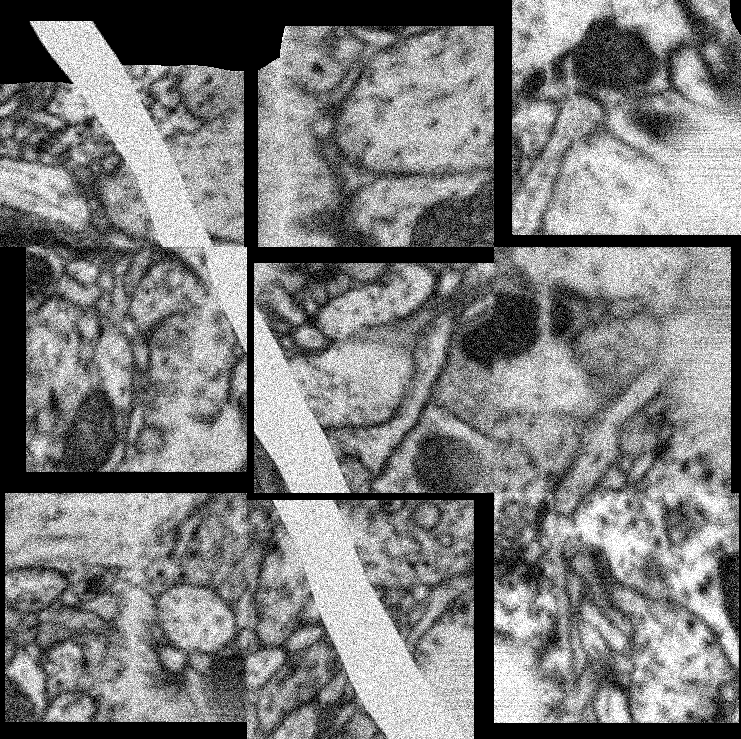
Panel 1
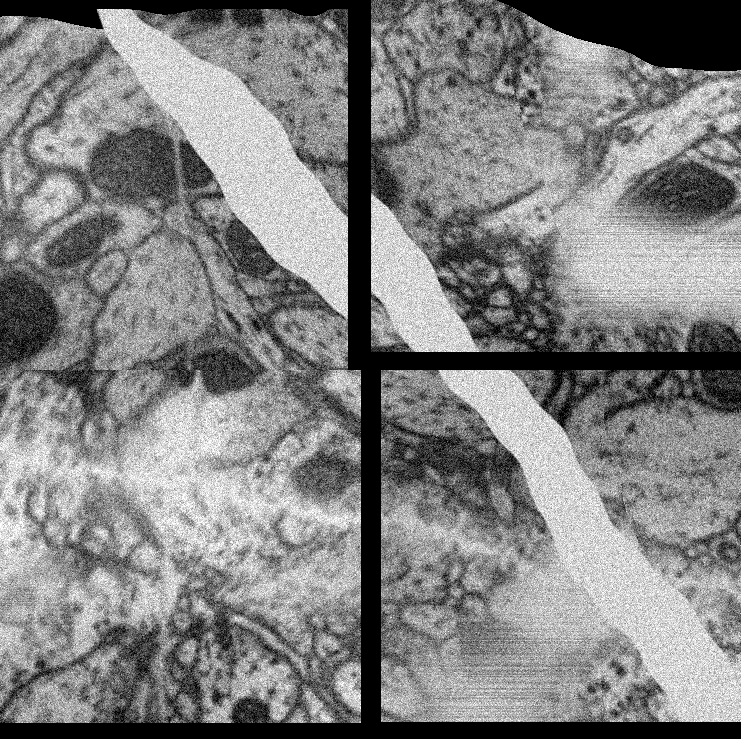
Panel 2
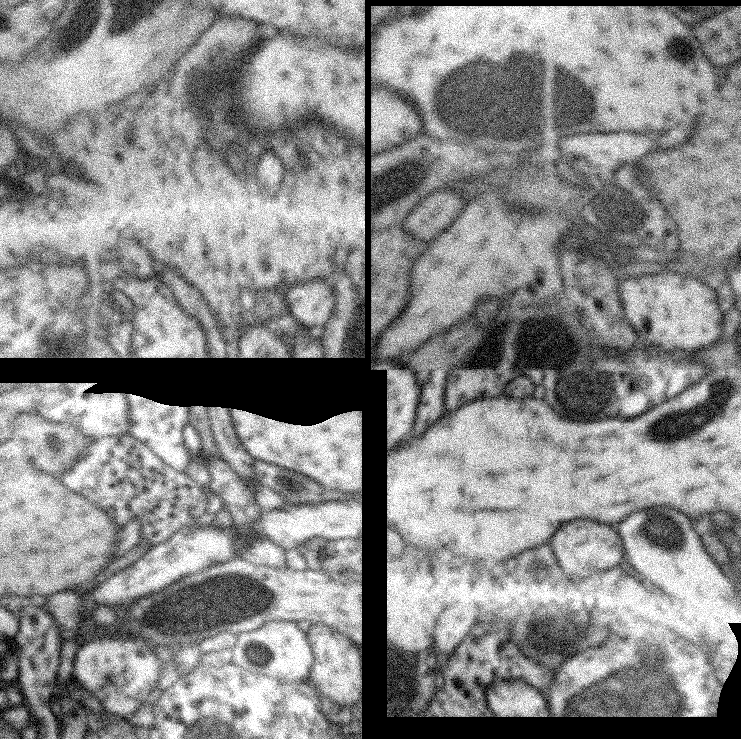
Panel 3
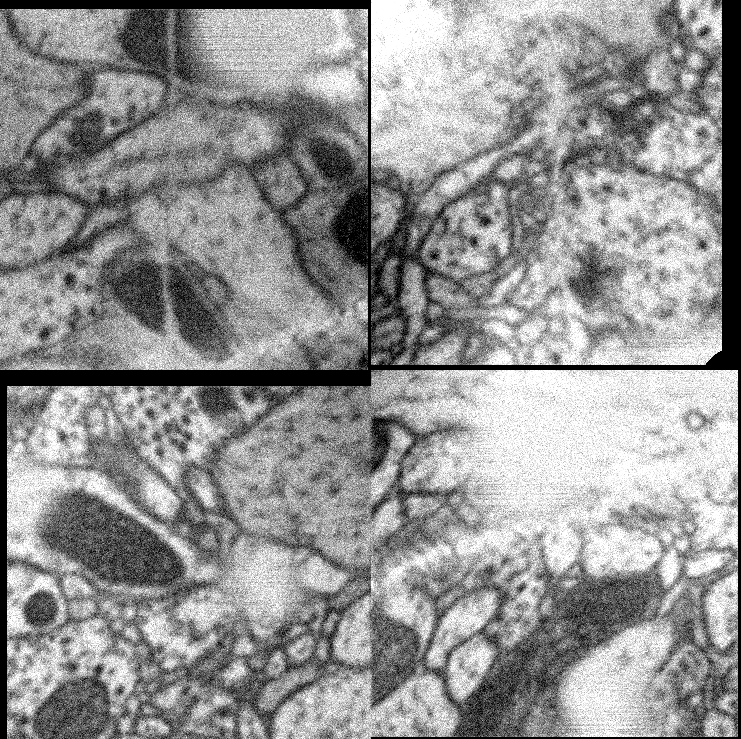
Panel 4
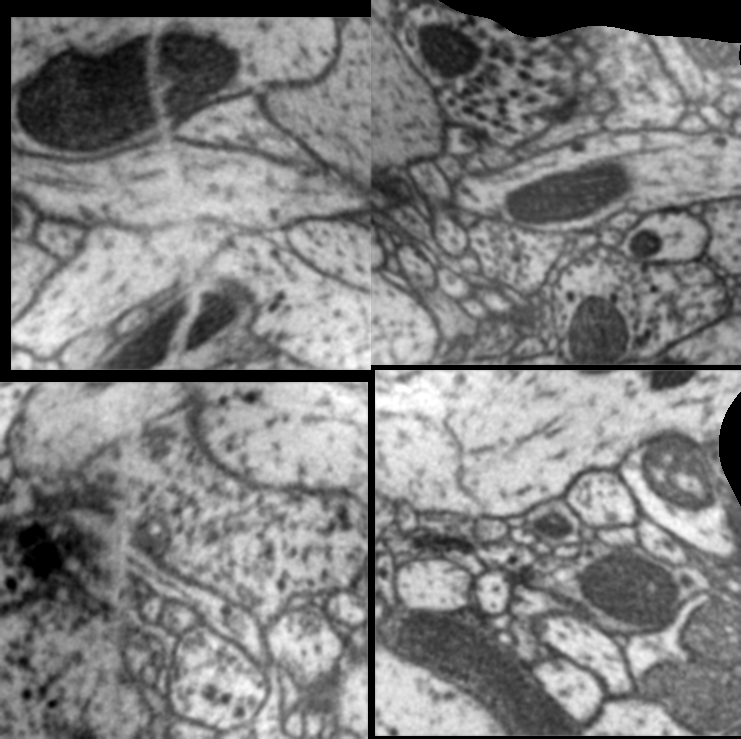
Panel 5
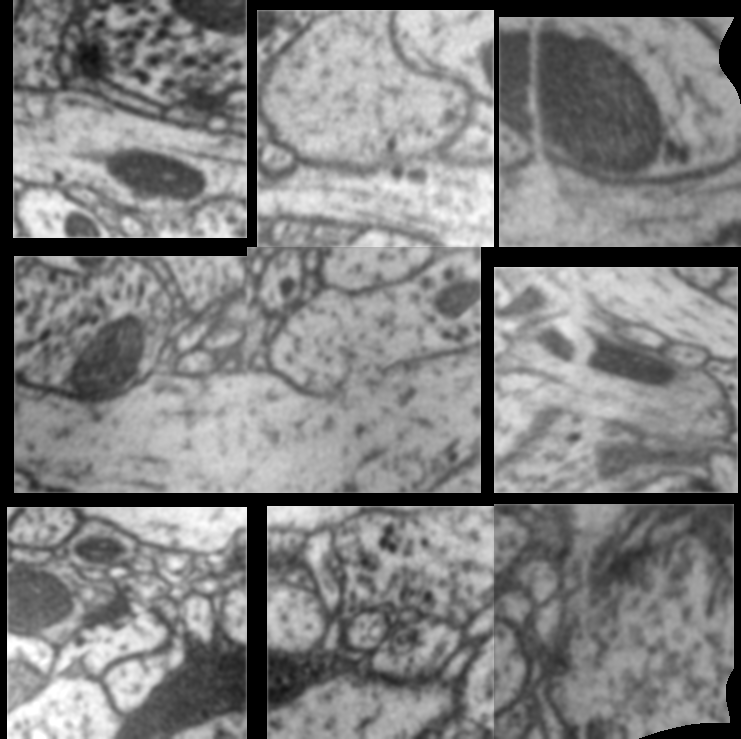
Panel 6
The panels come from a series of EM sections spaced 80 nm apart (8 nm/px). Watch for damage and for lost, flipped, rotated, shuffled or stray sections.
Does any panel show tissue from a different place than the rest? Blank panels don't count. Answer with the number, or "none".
none

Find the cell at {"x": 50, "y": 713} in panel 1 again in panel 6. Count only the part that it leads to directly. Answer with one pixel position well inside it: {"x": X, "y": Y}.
{"x": 136, "y": 630}

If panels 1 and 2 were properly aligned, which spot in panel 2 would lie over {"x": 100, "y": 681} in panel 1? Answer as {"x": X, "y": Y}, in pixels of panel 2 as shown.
{"x": 646, "y": 680}

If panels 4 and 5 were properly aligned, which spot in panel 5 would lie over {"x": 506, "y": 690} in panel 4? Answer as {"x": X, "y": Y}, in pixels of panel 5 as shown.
{"x": 524, "y": 715}

